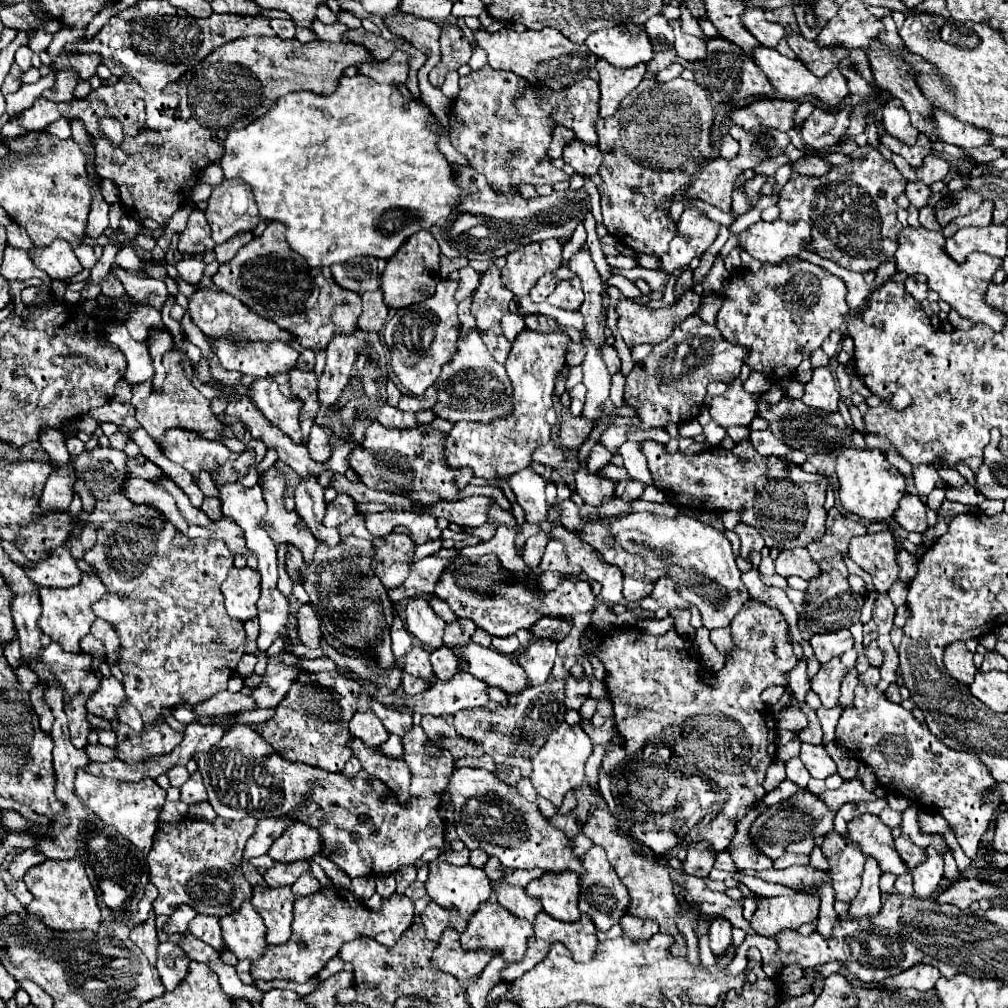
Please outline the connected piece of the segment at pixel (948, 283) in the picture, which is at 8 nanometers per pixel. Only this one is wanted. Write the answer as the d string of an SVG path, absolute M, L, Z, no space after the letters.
M905 227L899 233L899 249L895 253L897 271L907 273L909 277L923 273L927 277L929 289L937 291L941 295L941 299L947 301L961 317L967 317L973 323L989 325L995 331L1003 331L1005 323L1007 323L1007 315L1003 311L999 311L997 307L991 307L991 305L985 303L987 287L989 287L989 283L993 283L993 275L997 273L997 269L1001 269L1003 259L987 255L987 253L971 253L967 263L957 265L955 261L951 261L941 251L939 237L943 237L941 229L939 231L929 231L925 227L919 227L919 229Z

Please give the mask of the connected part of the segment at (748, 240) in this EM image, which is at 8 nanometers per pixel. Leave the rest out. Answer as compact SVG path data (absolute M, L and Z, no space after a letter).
M781 219L757 221L749 229L737 233L737 239L739 239L739 249L747 251L753 259L757 259L761 263L765 263L765 261L781 263L787 257L797 257L797 253L801 251L801 245L811 239L811 227L807 223L791 225L791 223L785 223Z

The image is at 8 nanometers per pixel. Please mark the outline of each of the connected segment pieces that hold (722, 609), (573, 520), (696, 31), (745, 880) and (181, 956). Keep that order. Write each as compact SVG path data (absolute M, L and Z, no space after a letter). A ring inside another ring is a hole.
M651 511L629 513L625 517L615 519L609 525L609 531L613 533L615 543L619 547L643 557L645 563L653 563L655 551L655 569L667 571L671 579L679 581L679 595L699 609L703 625L707 629L729 627L731 619L749 599L749 591L741 581L741 571L735 563L731 543L725 539L721 531L699 523L691 515L679 513L675 517L665 517Z
M563 501L559 507L561 507L561 513L563 513L561 515L563 527L567 531L573 531L573 533L577 533L577 527L579 525L585 525L585 523L601 523L601 521L607 519L607 517L597 517L597 515L591 515L587 519L583 519L581 517L581 509L573 501Z
M681 5L681 27L683 27L683 31L687 31L689 35L705 37L703 31L701 31L701 27L699 27L699 23L697 23L697 19L685 9L685 5Z
M735 872L733 877L739 879L750 891L761 897L777 895L794 896L796 894L793 889L787 886L766 882L760 878L744 875L741 872Z
M161 943L157 949L157 969L167 991L173 991L187 975L191 959L175 943Z

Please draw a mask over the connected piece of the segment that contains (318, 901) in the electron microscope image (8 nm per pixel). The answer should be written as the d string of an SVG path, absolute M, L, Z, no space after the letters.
M339 887L319 889L311 897L295 899L295 919L293 919L293 935L287 943L279 947L267 947L263 959L251 963L253 981L273 981L273 979L289 979L297 983L307 983L317 977L317 973L325 967L325 963L339 953L343 941L351 941L355 937L367 935L377 939L379 943L393 947L403 931L413 923L413 901L409 897L391 895L383 901L381 909L371 911L363 901L359 901L351 891Z

